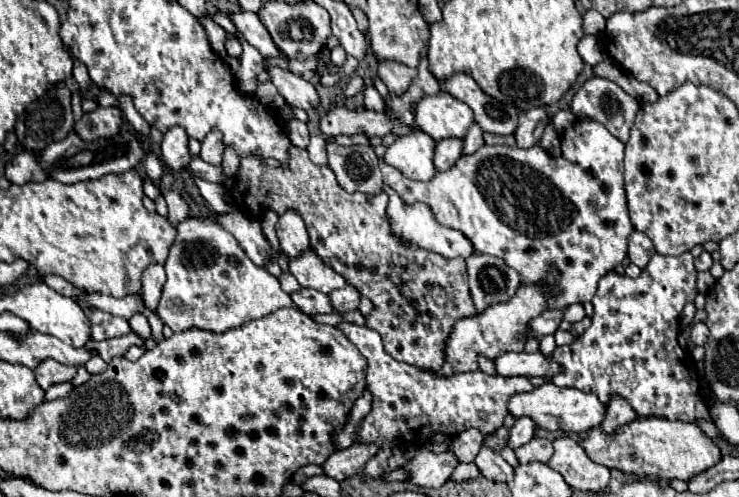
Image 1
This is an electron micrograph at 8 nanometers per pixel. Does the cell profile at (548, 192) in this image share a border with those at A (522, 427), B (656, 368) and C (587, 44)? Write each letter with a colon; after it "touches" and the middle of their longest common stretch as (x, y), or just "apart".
A: apart
B: touches (598, 282)
C: apart

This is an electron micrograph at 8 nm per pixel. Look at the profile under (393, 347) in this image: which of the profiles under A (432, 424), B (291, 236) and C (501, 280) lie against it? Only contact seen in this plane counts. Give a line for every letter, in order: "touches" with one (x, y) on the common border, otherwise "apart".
A: touches (390, 354)
B: touches (303, 220)
C: touches (469, 287)

